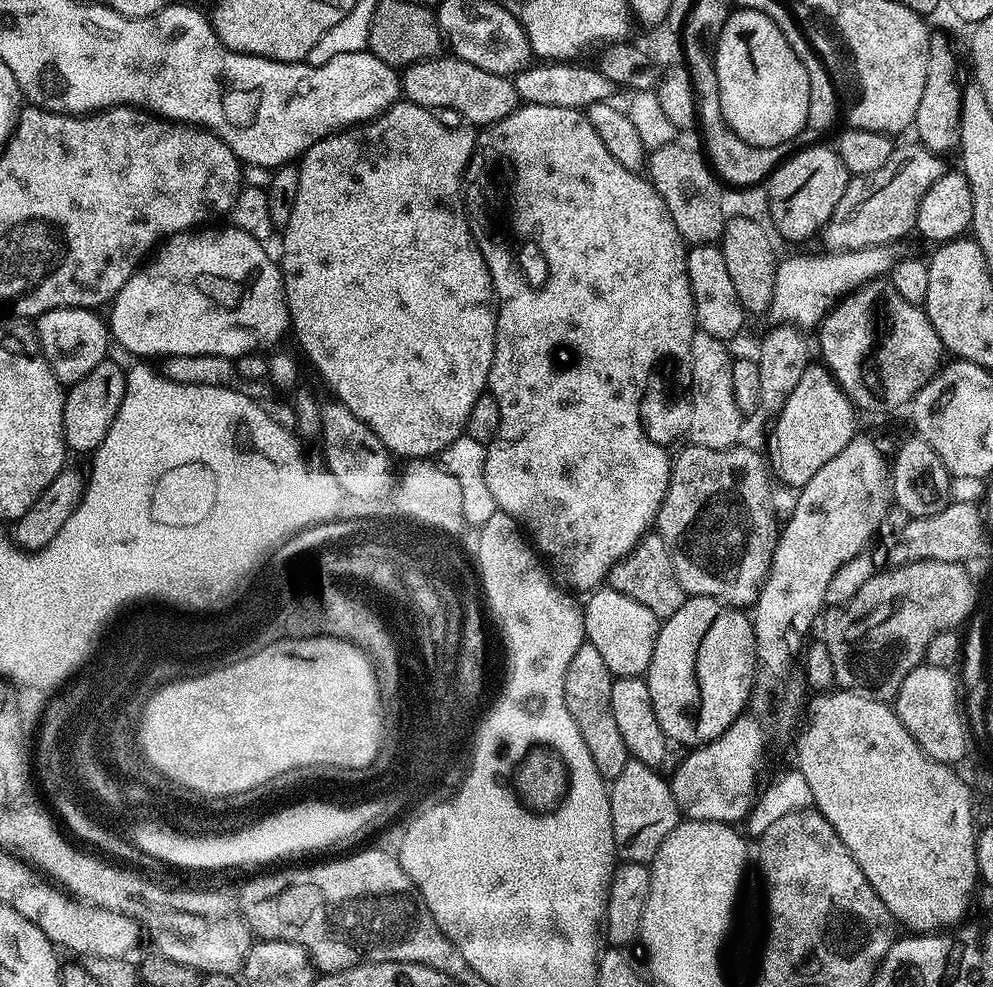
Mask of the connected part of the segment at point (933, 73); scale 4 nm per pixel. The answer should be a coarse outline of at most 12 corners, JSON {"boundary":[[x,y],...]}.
{"boundary":[[944,36],[928,41],[915,139],[937,154],[960,143],[961,81]]}

